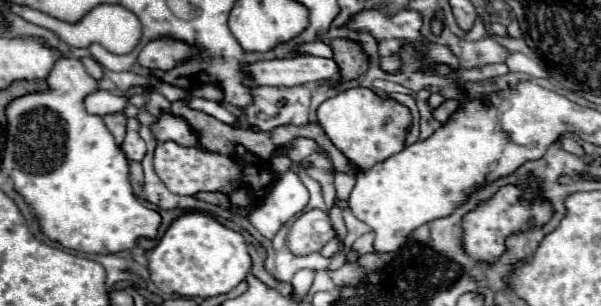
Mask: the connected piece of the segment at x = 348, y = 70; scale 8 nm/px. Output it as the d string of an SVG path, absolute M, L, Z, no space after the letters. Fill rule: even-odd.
M332 39L328 45L332 47L332 51L334 51L332 59L336 61L336 65L340 69L340 77L338 77L338 81L334 81L334 87L338 87L344 81L358 79L360 75L366 73L368 59L356 43L346 41L346 39Z

